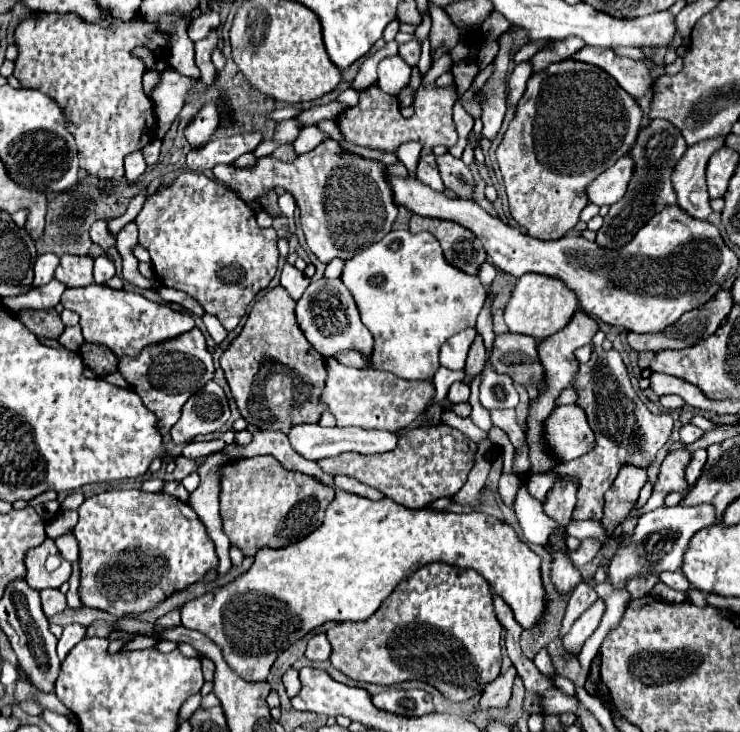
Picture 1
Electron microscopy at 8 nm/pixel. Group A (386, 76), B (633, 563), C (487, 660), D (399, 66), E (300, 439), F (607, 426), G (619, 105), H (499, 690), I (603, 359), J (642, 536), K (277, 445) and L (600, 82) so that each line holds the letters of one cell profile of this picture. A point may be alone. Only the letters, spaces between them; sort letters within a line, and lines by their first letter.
A D
B J
C
E
F I
G L
H
K

